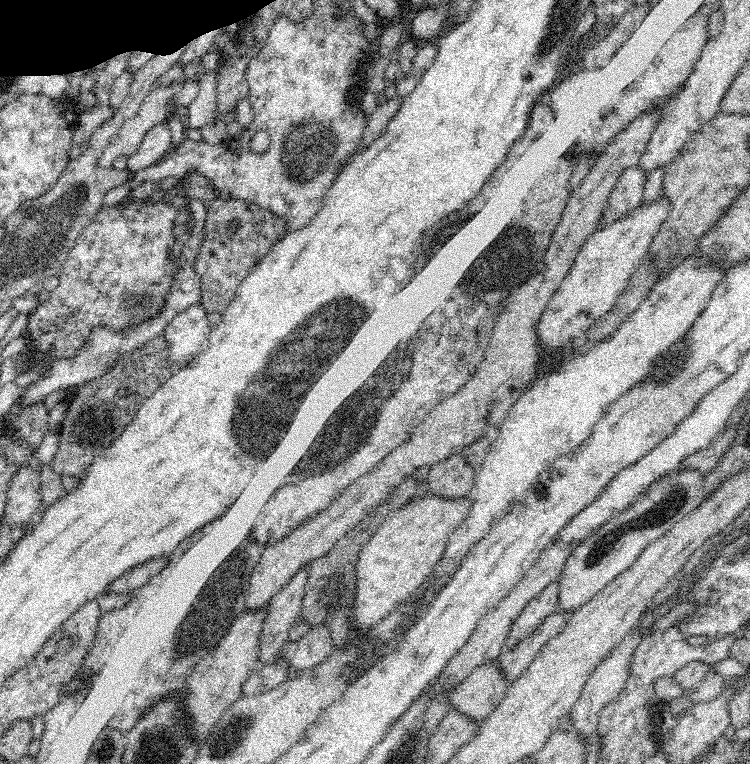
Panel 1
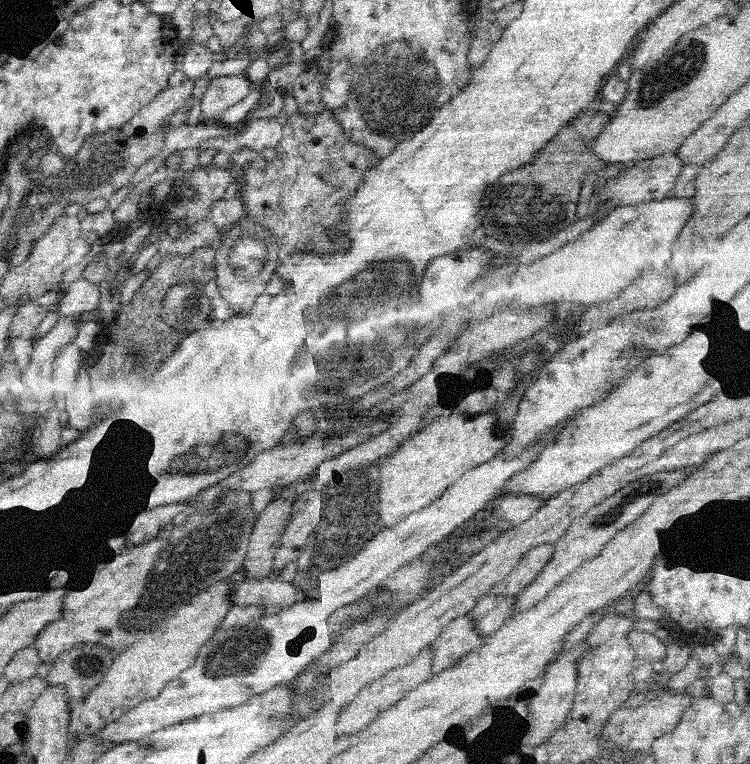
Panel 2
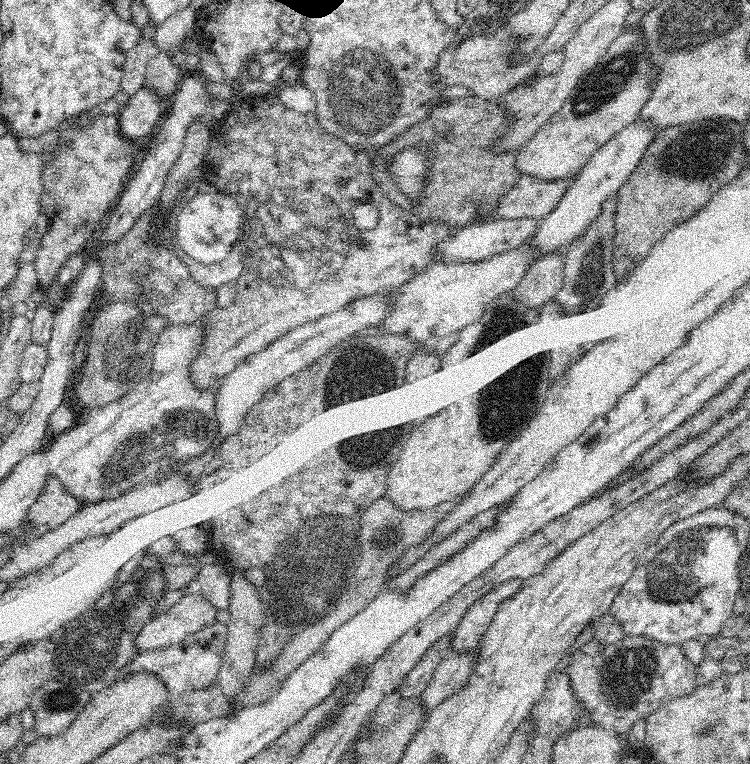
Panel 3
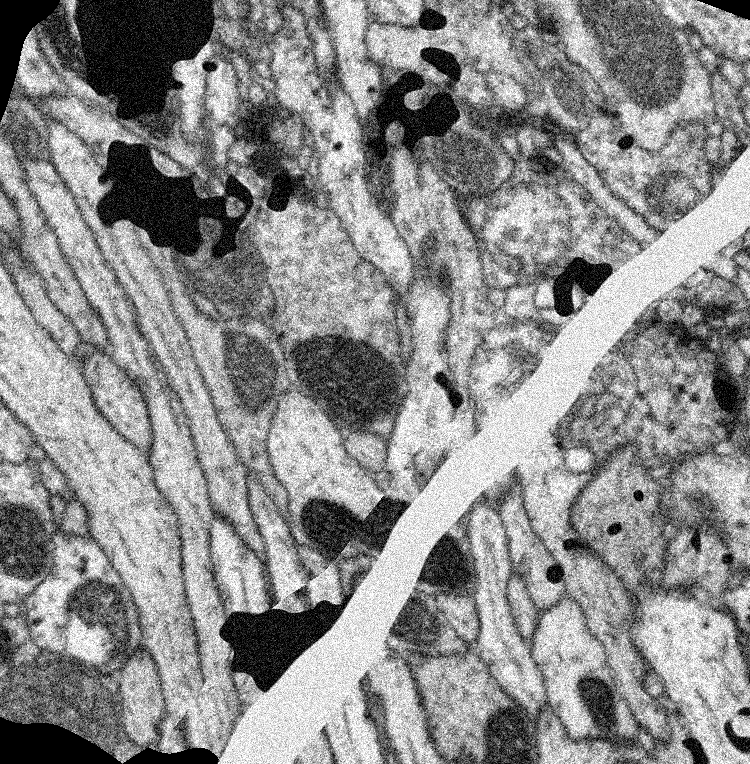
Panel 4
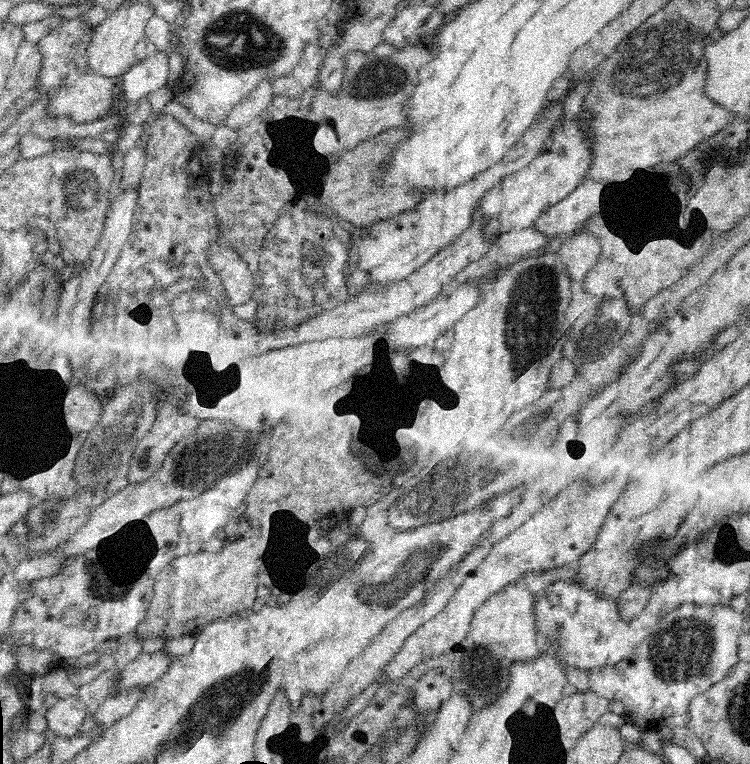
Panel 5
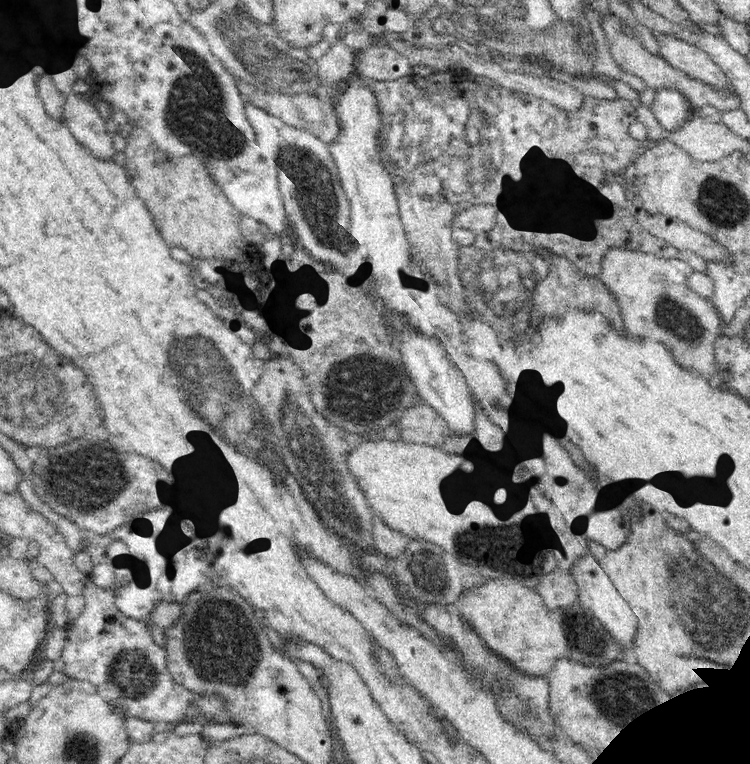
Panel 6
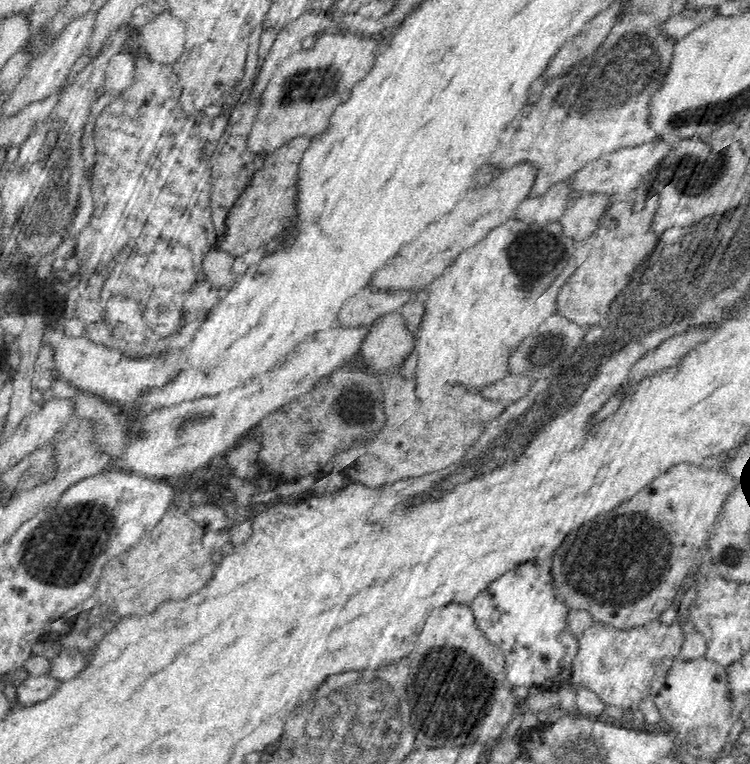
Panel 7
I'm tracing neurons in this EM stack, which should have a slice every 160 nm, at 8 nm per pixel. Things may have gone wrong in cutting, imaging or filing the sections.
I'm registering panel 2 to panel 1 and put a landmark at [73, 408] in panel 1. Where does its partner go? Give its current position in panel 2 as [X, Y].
[120, 340]

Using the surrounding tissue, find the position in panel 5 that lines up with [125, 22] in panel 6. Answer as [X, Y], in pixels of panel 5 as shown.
[15, 645]

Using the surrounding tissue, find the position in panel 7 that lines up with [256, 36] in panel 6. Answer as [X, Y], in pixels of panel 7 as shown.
[21, 471]

